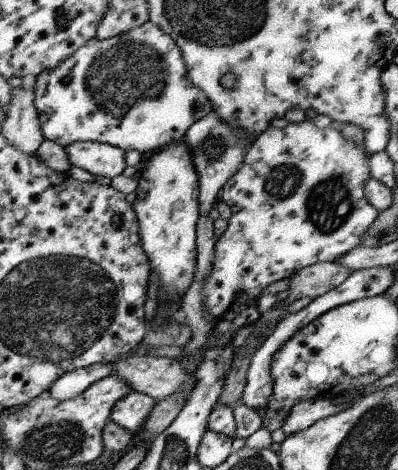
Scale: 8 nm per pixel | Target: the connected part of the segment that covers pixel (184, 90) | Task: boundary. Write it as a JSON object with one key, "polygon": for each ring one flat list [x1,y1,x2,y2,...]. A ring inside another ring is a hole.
{"polygon":[[150,20,106,41,100,41,98,37,90,39,66,61,37,75,33,90,45,139,51,139,63,148,78,141,90,141,110,144,125,152,129,149,137,149,141,154,155,152,183,139,190,125,212,113,208,97,188,79,178,44]]}

